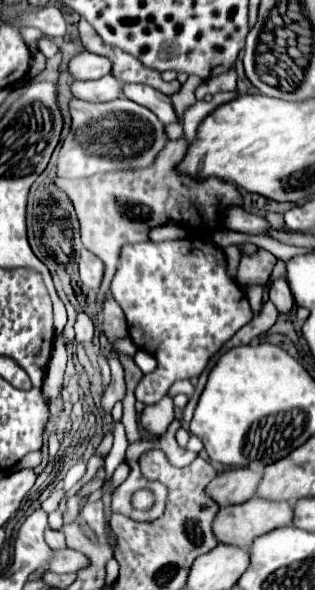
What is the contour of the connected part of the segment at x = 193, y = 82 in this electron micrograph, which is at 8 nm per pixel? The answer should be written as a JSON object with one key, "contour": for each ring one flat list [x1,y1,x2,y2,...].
{"contour":[[191,76,191,78,181,86,181,90,179,90,175,96,171,96,173,106,177,108,177,114,179,114,179,112,183,114,189,106,193,106,193,104,197,102,197,98,193,96,193,92,195,92,195,88,197,88,199,82,203,82,203,80,197,78,197,76]]}

